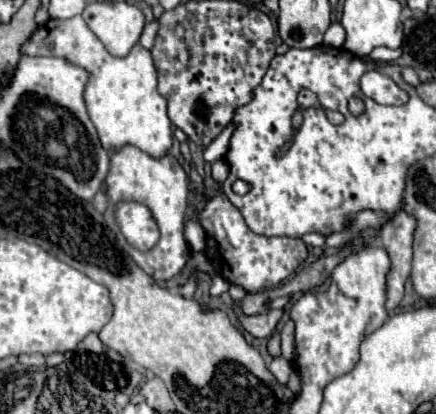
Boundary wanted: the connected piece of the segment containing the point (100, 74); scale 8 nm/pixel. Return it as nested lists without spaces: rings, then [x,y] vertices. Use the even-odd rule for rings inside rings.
[[[72,16],[68,20],[48,20],[46,26],[38,26],[20,52],[26,56],[60,56],[90,74],[84,88],[84,102],[100,144],[106,150],[116,152],[124,144],[132,144],[152,158],[162,158],[172,148],[172,122],[166,114],[166,100],[156,90],[158,80],[152,56],[140,44],[130,50],[128,58],[114,58],[86,26],[84,18]]]

